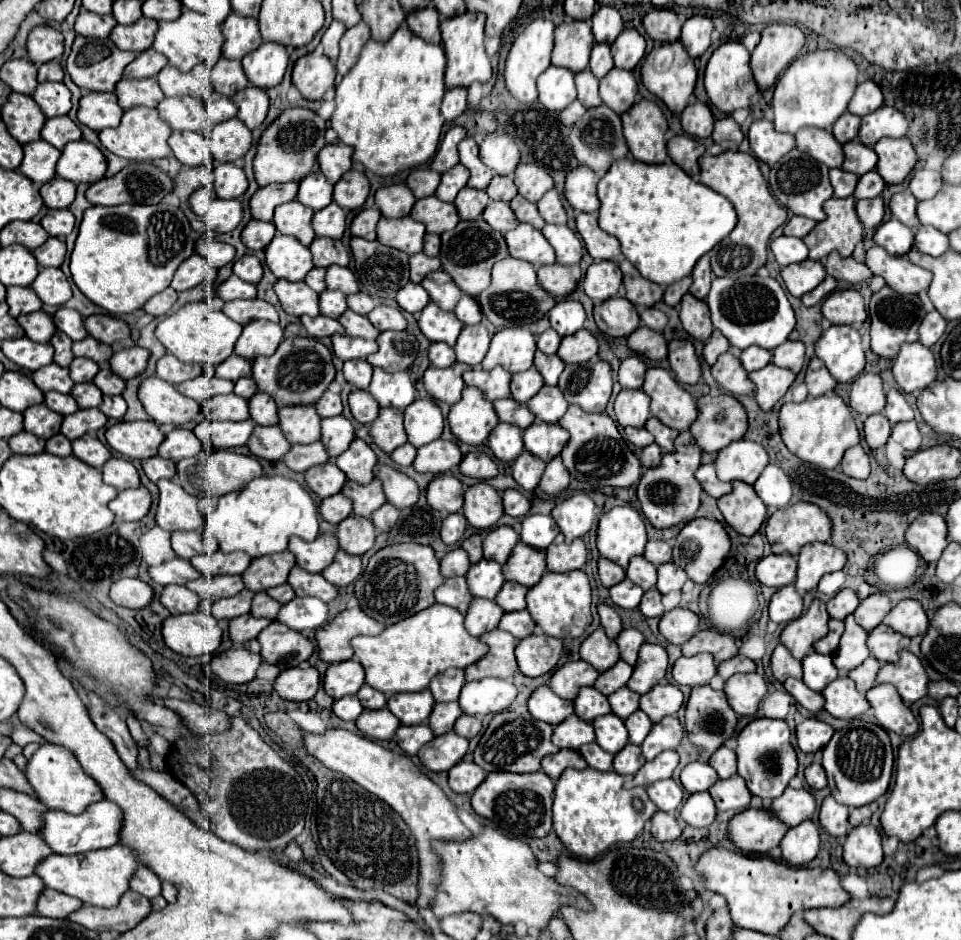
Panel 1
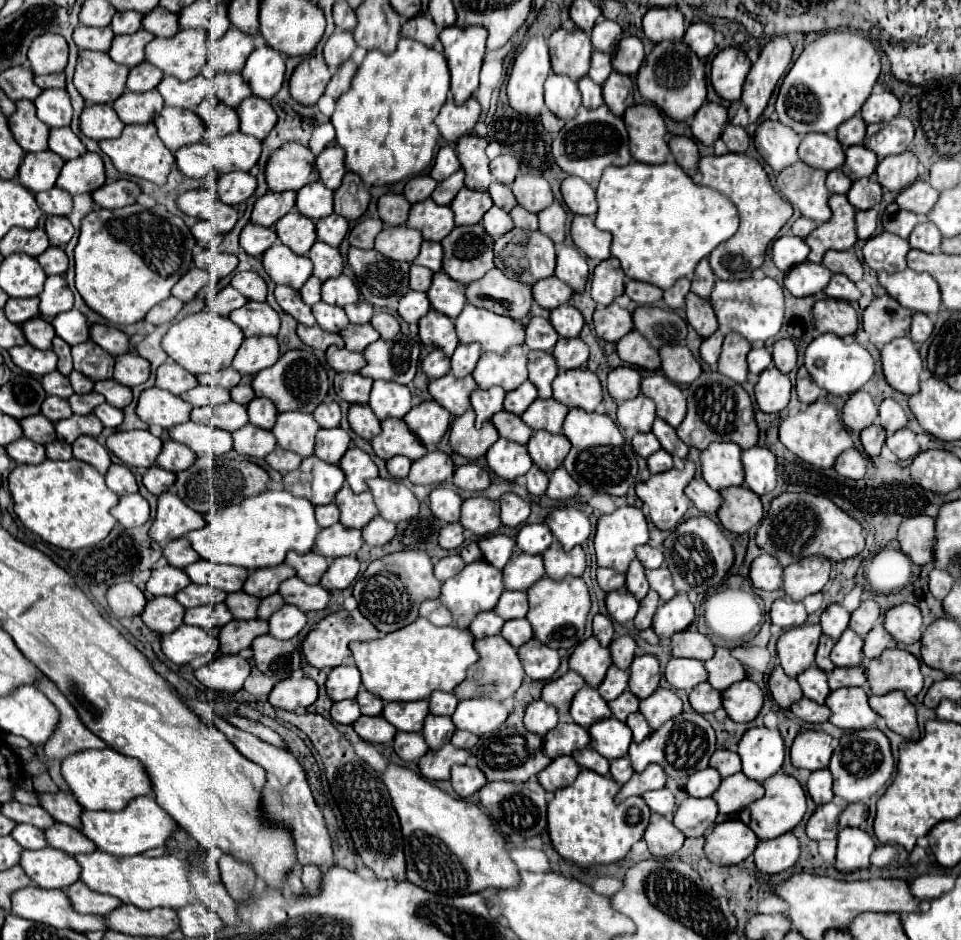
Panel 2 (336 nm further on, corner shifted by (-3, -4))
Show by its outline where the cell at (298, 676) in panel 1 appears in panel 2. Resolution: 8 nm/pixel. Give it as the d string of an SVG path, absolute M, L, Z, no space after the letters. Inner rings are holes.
M288 677L274 685L268 701L274 705L274 709L296 711L296 709L310 707L316 699L318 699L318 685L314 679Z

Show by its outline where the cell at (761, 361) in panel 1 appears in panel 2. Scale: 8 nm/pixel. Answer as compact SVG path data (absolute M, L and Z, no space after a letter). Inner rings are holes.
M764 347L752 349L752 351L748 353L748 369L750 369L750 373L754 373L754 375L760 375L770 363L772 363L772 355L770 355L770 351L764 349Z

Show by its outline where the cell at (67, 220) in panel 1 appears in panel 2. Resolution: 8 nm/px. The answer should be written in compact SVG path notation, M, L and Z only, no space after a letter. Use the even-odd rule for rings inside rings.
M48 217L46 219L46 233L48 233L50 245L64 247L72 239L74 227L68 217Z

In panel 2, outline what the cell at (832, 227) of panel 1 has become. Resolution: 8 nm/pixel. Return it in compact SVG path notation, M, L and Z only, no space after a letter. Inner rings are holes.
M832 195L828 205L832 209L832 219L816 227L806 237L806 245L810 247L808 259L812 263L822 263L822 257L828 249L848 251L858 241L854 223L856 209L848 203L846 195Z

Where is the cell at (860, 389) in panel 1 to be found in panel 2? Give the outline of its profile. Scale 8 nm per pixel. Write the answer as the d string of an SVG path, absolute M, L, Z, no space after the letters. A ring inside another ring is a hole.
M856 391L844 403L842 419L844 419L844 425L852 431L862 431L864 427L872 425L876 417L878 417L878 407L874 405L872 395L866 391Z

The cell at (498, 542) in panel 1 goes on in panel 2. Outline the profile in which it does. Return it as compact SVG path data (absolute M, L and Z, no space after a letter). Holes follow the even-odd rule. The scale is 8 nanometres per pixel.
M490 535L490 537L482 537L478 541L478 547L482 549L484 559L494 565L496 569L504 569L504 565L508 563L512 551L514 551L516 541L508 535Z

